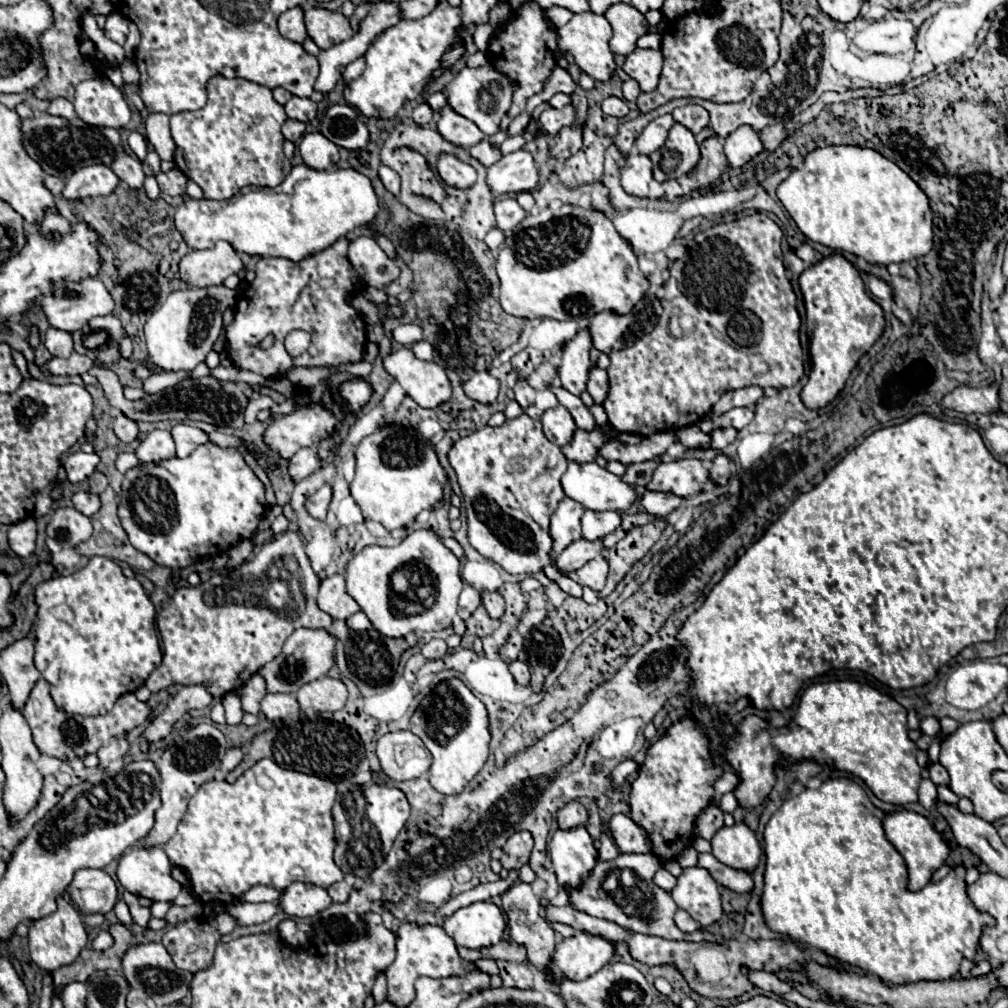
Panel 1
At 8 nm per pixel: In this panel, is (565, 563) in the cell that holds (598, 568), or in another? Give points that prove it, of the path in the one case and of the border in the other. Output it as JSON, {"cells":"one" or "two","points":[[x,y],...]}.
{"cells":"two","points":[[568,575],[570,572],[575,572],[577,569],[582,568],[590,560],[603,555]]}

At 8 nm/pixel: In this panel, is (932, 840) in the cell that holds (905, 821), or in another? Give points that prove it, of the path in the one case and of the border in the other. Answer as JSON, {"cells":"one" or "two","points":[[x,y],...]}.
{"cells":"one","points":[[906,834]]}

